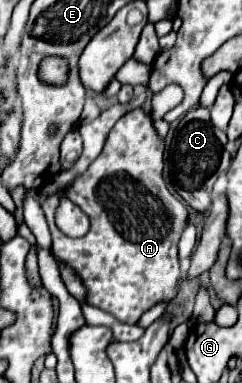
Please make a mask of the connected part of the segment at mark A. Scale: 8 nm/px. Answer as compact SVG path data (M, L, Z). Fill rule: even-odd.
M131 110L109 132L101 154L79 174L61 194L47 196L43 200L43 212L53 236L51 252L67 262L83 278L89 290L89 304L113 314L123 324L135 324L149 308L159 300L173 300L181 282L181 268L177 258L177 242L183 226L187 226L187 208L173 198L163 180L163 140L153 128L153 120L143 110ZM67 196L91 218L91 230L83 238L65 236L55 222L51 222L61 198Z

